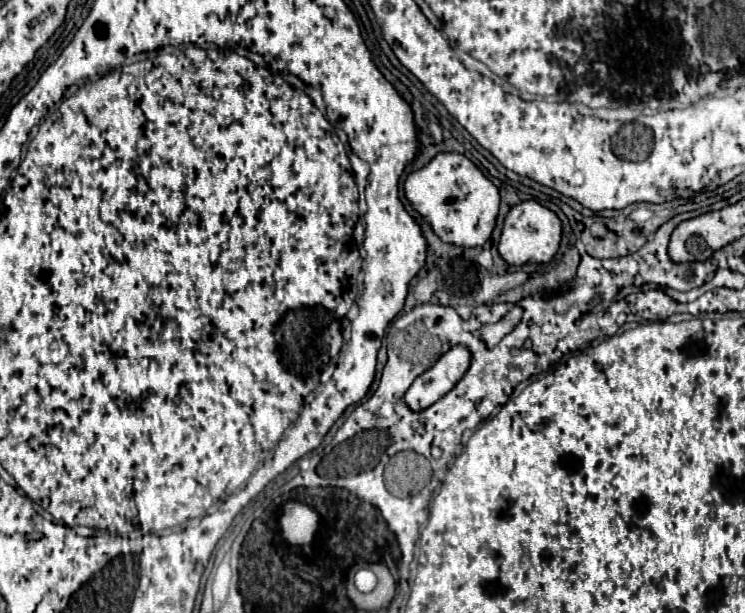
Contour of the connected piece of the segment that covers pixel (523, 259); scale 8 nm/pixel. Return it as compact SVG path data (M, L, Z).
M527 200L509 210L499 240L499 254L509 266L523 266L527 262L547 264L557 254L559 242L561 242L561 220L557 218L557 214L535 200Z

